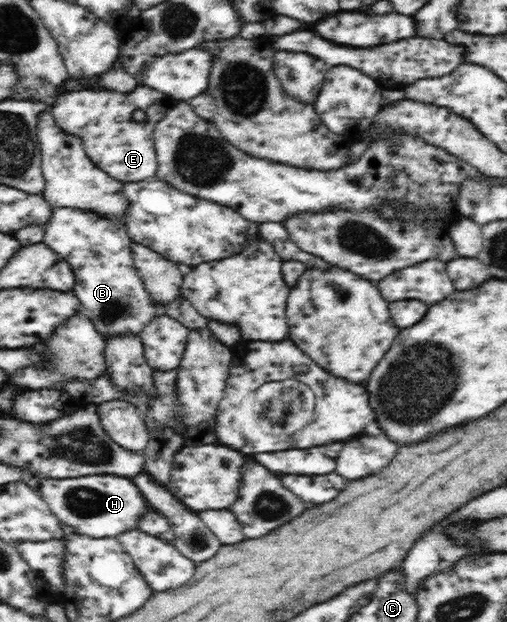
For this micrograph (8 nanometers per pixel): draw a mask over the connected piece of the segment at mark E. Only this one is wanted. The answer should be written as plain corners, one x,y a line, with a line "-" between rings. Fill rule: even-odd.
135,87
131,92
82,89
58,95
47,111
65,133
83,140
87,156
98,169
122,183
136,183
156,176
155,125
164,119
170,105
173,103
168,95
152,91
150,87
-
136,109
146,112
146,123
132,121

